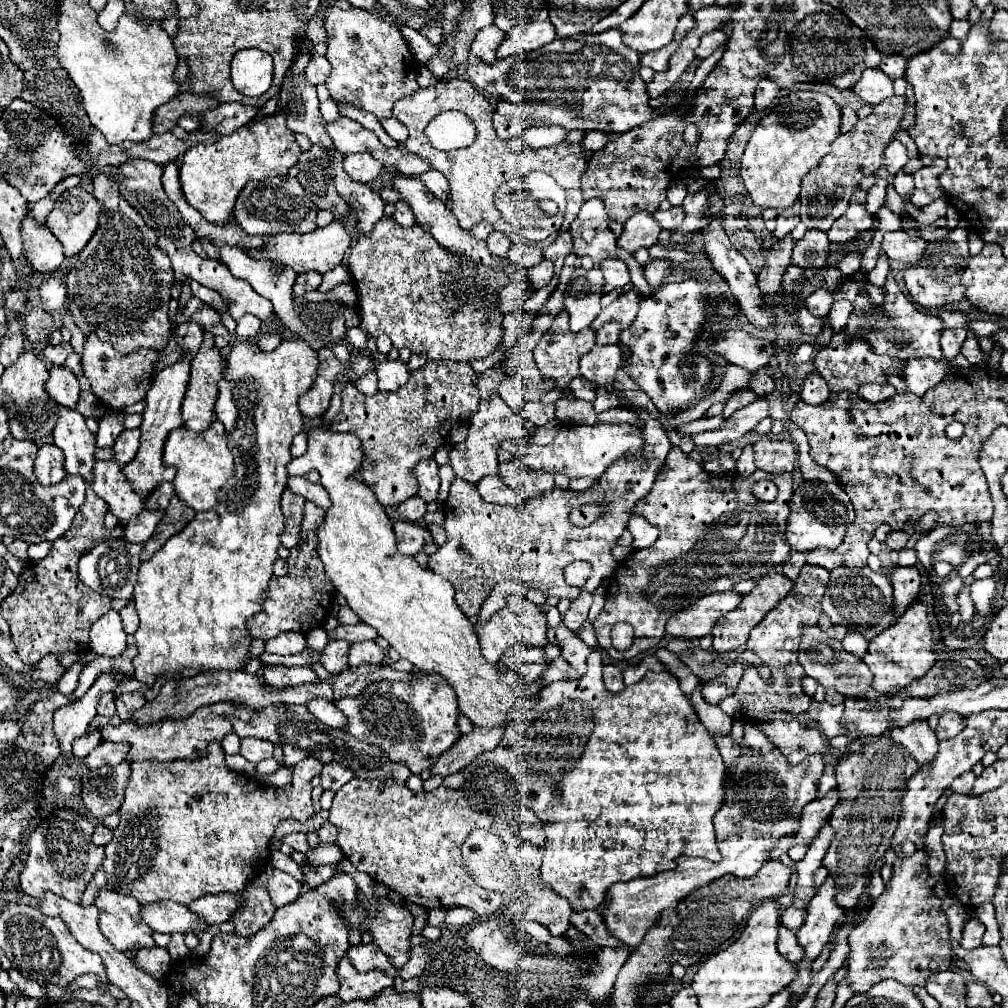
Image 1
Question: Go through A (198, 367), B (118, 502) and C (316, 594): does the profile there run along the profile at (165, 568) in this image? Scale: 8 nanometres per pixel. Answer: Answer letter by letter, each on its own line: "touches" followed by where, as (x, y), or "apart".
A: touches (217, 390)
B: apart
C: touches (257, 612)

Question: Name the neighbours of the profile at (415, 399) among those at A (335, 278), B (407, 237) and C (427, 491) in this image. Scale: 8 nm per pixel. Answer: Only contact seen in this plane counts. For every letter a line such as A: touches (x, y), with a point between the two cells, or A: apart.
A: apart
B: touches (448, 360)
C: touches (415, 473)

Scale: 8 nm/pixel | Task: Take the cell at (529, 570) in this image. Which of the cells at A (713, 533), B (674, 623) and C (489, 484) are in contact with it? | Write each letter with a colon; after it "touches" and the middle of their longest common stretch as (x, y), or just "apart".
A: touches (645, 495)
B: apart
C: touches (492, 502)

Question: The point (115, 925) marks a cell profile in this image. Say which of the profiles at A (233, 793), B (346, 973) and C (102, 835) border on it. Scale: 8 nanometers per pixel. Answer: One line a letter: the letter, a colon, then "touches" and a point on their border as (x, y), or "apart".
A: touches (118, 891)
B: apart
C: apart

